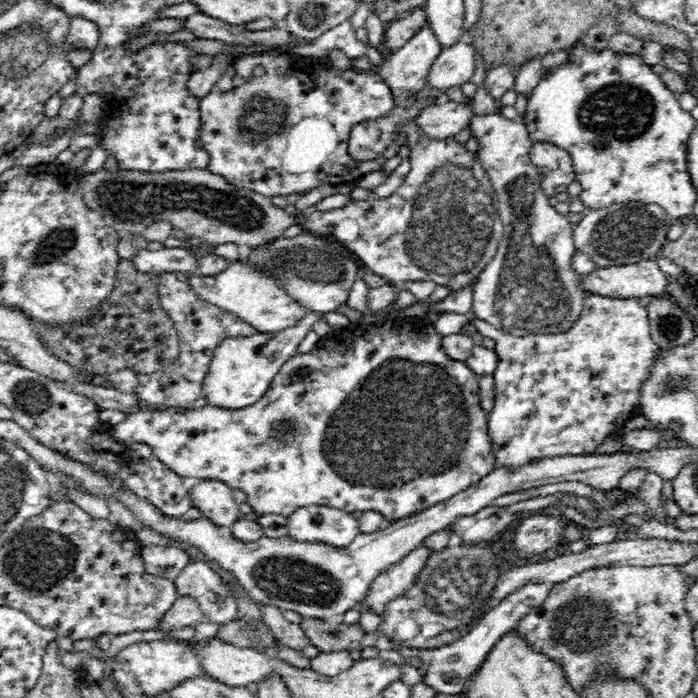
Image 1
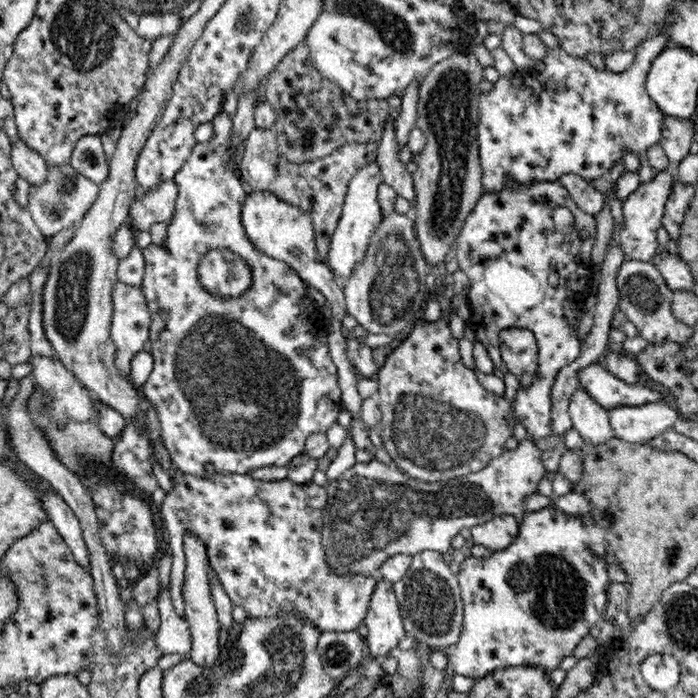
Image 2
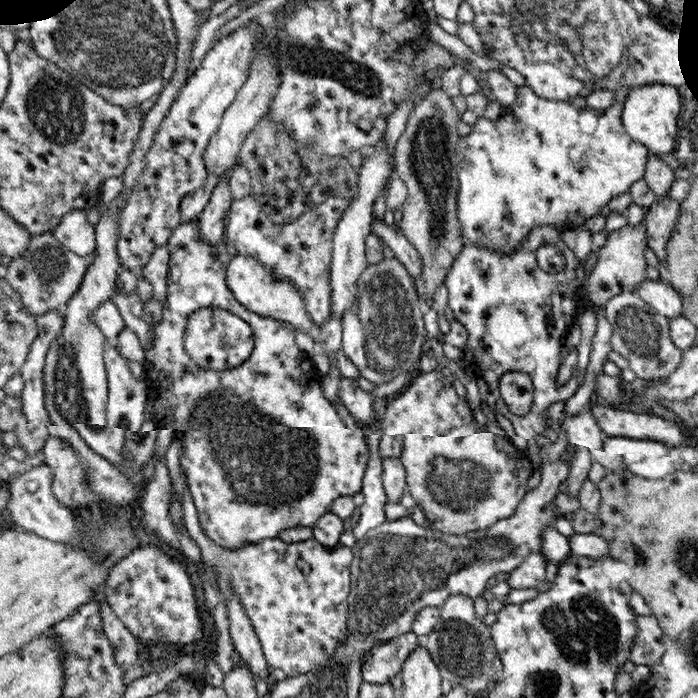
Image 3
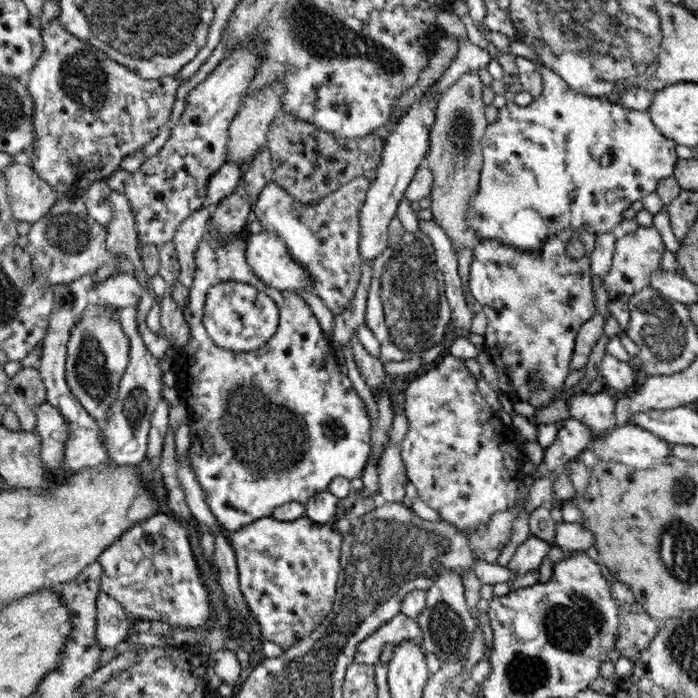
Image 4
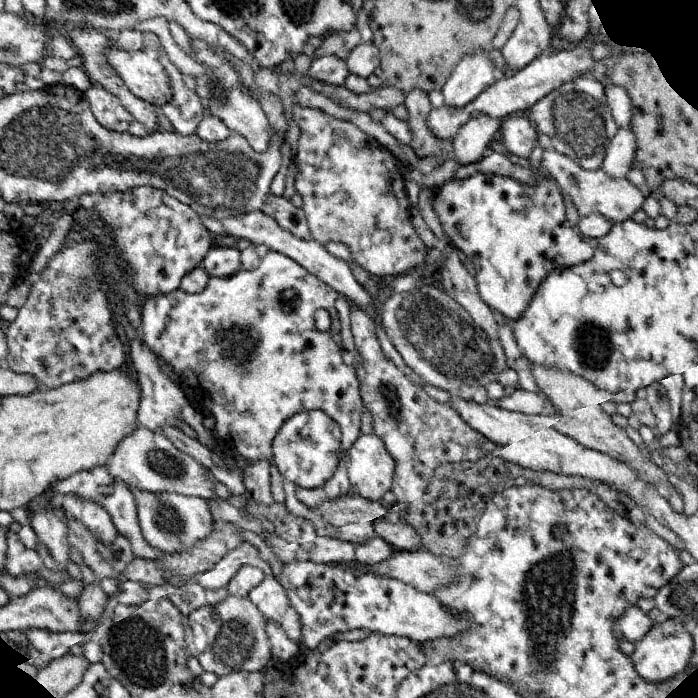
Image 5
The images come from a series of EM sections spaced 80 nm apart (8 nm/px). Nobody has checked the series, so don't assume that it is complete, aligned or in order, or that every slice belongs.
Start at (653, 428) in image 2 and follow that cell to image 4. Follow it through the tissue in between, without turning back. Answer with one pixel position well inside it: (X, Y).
(629, 444)

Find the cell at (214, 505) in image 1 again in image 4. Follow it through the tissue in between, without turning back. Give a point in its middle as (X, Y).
(188, 236)

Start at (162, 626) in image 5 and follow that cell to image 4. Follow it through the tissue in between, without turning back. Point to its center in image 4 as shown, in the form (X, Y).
(14, 300)

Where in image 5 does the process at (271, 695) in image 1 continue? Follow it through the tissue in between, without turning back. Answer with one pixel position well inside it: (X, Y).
(59, 676)

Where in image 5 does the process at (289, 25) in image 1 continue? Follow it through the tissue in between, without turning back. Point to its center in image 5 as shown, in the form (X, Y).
(575, 115)

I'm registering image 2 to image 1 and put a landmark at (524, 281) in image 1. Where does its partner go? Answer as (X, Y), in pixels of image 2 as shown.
(382, 506)

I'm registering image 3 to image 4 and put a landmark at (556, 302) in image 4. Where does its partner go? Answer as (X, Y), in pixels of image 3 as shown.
(534, 313)

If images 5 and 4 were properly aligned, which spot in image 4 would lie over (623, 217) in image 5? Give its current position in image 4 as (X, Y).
(623, 238)

